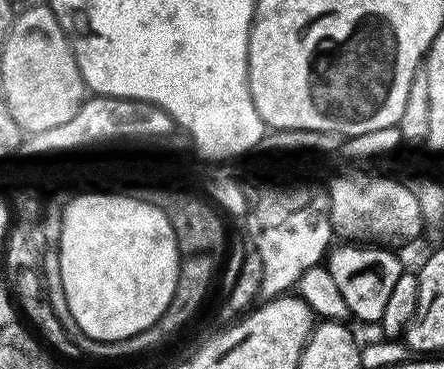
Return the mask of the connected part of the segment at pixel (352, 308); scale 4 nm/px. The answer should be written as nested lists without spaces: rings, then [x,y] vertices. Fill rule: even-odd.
[[[341,245],[334,246],[327,255],[327,266],[331,277],[335,277],[335,285],[339,285],[339,293],[343,293],[343,301],[347,301],[350,316],[361,323],[380,324],[383,309],[387,306],[395,281],[399,281],[403,264],[396,259],[392,250],[380,245]]]

